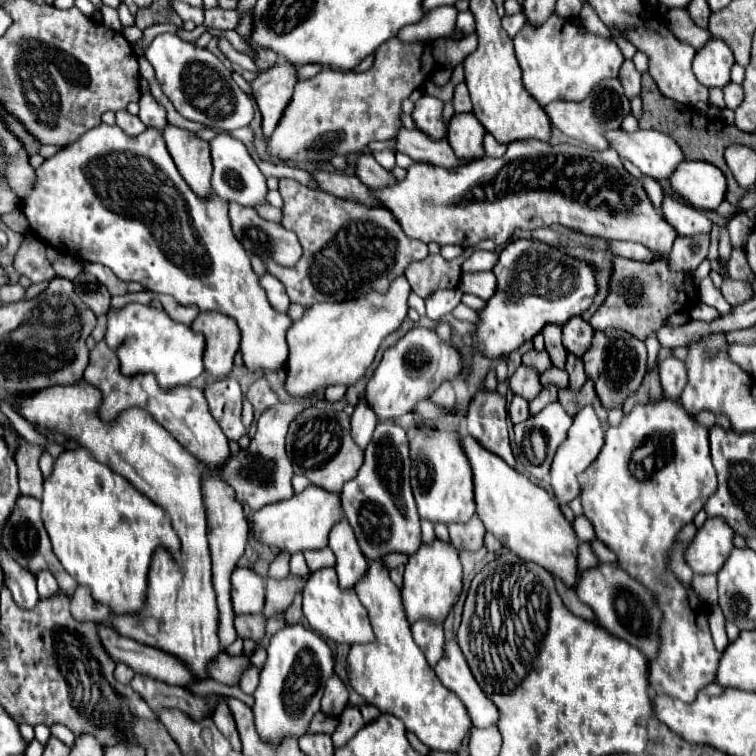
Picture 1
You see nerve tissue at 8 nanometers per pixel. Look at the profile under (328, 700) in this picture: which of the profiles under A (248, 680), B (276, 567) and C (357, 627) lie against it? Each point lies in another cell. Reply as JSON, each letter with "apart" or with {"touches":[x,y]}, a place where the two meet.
{"A":"apart","B":"apart","C":"apart"}

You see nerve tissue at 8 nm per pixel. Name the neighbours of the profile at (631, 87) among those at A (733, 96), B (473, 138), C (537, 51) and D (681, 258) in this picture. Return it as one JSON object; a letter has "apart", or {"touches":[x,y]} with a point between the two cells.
{"A":"apart","B":"apart","C":{"touches":[619,67]},"D":"apart"}

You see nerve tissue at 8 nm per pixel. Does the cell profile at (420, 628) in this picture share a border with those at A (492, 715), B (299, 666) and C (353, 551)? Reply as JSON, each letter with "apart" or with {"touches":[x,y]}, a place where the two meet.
{"A":{"touches":[441,656]},"B":"apart","C":"apart"}

